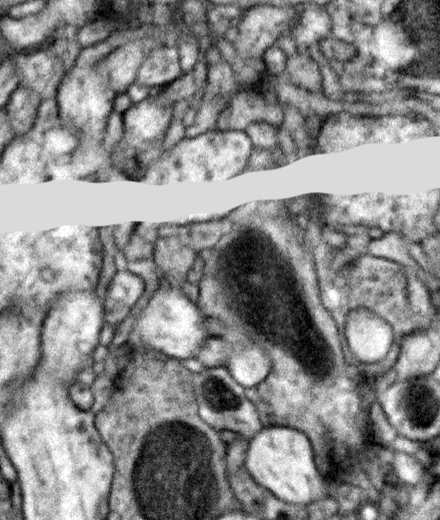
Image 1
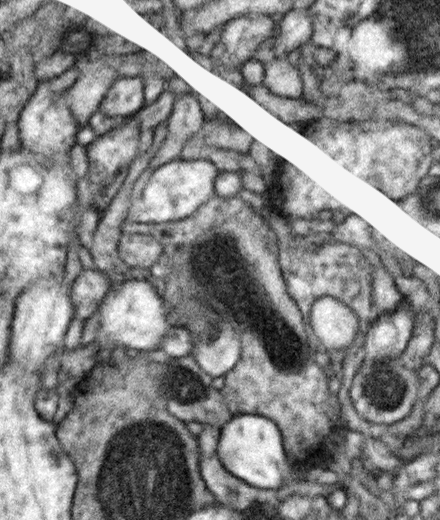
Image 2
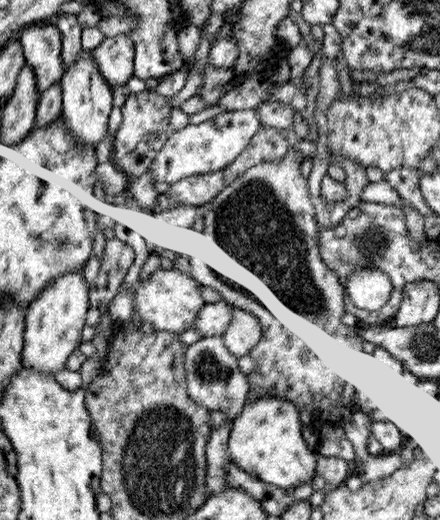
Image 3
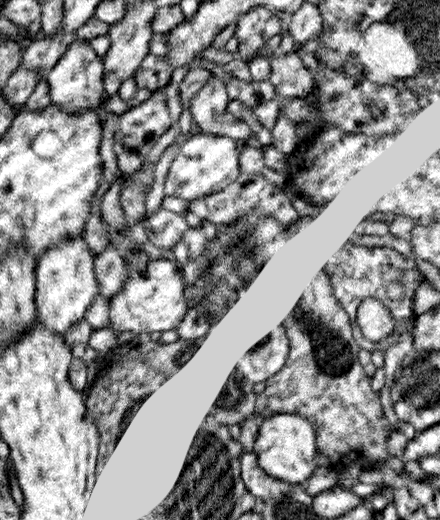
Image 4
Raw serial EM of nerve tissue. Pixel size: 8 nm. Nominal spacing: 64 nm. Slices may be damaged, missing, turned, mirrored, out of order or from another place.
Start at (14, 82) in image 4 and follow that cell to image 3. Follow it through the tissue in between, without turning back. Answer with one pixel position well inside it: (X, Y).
(18, 118)

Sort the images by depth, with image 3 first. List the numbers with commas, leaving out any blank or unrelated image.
3, 1, 2, 4

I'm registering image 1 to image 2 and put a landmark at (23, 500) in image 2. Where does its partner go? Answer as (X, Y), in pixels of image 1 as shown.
(63, 488)

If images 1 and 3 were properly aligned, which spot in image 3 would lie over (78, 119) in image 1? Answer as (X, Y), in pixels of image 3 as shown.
(81, 110)

